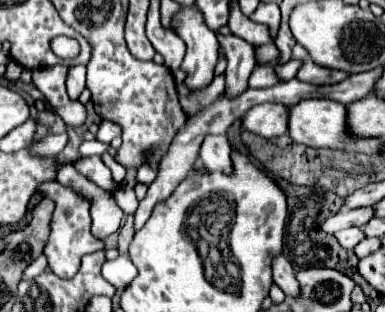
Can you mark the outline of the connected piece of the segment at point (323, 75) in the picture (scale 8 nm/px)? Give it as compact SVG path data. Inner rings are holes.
M306 60L296 78L302 80L302 82L310 82L310 84L322 86L322 84L338 84L338 82L346 80L348 76L350 76L348 72L332 70L332 68L322 68L322 66L314 64L312 60Z

